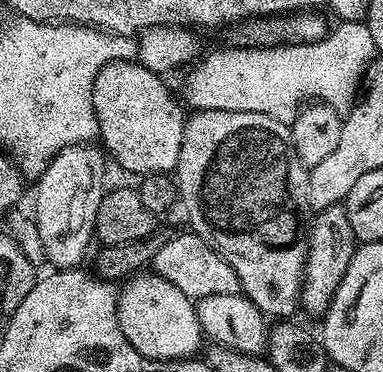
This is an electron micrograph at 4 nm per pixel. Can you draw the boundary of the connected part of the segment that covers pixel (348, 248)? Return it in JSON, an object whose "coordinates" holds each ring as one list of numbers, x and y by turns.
{"coordinates":[[336,205,315,211,306,241,307,264,303,270,303,288,299,294,299,302,304,312,307,310,315,317,322,317,329,309,341,277,345,277,345,269,349,269,349,261,357,246,353,225,349,225,345,209,341,205]]}

